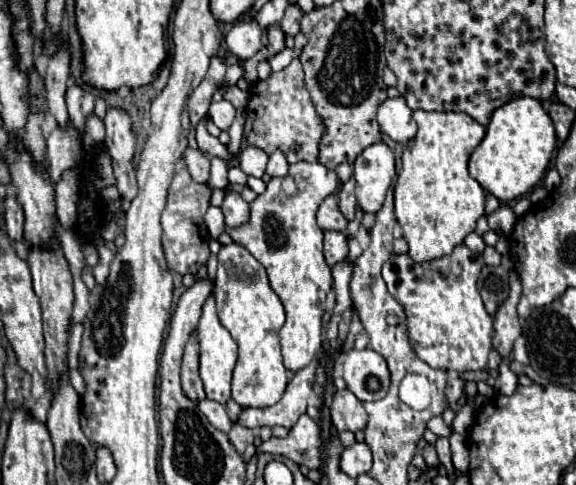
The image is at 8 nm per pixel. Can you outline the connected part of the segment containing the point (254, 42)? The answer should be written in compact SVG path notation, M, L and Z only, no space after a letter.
M236 22L224 40L232 56L248 60L262 48L262 30L258 30L254 22Z

